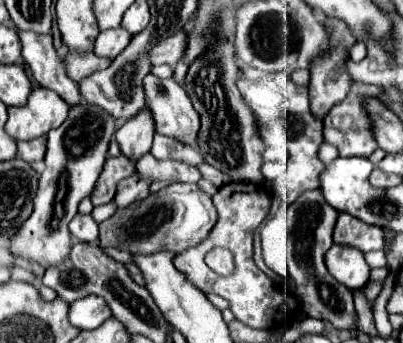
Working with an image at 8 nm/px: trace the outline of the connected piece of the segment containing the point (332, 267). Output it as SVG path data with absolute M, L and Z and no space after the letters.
M333 244L325 254L325 264L333 278L337 278L349 290L359 290L369 280L371 268L365 262L363 252L357 248Z

